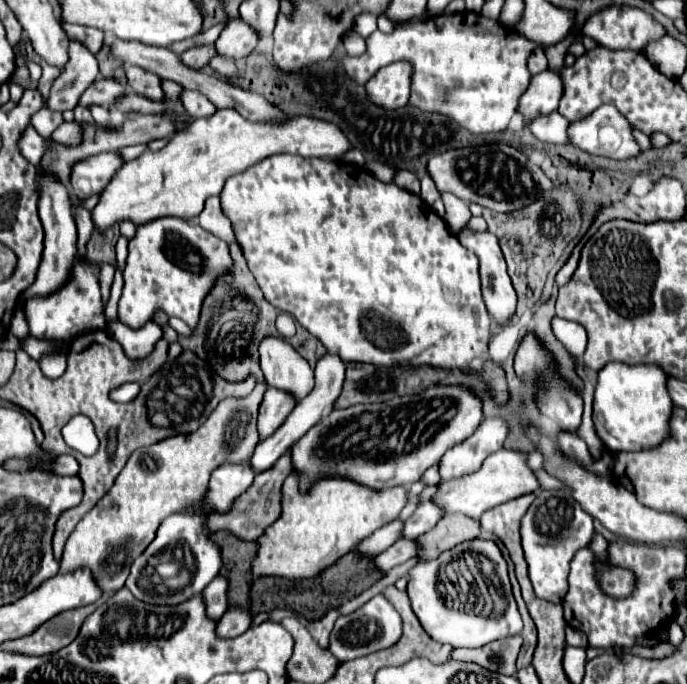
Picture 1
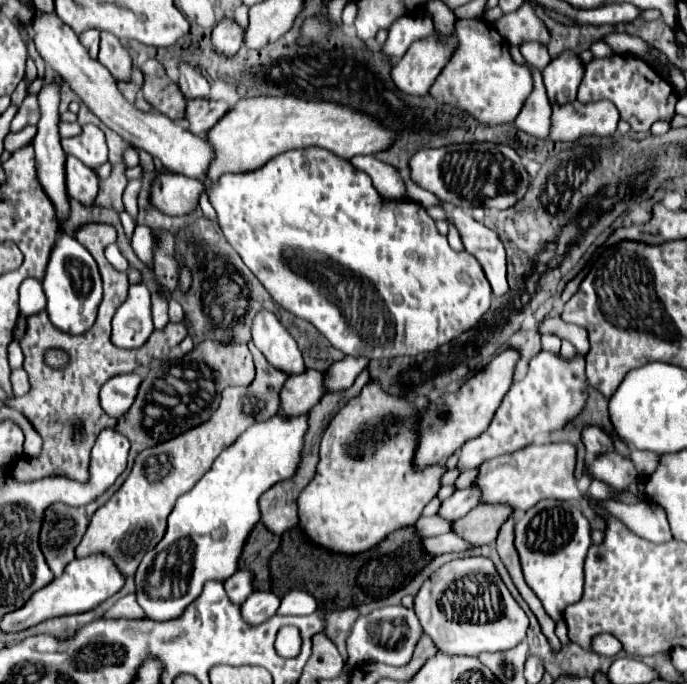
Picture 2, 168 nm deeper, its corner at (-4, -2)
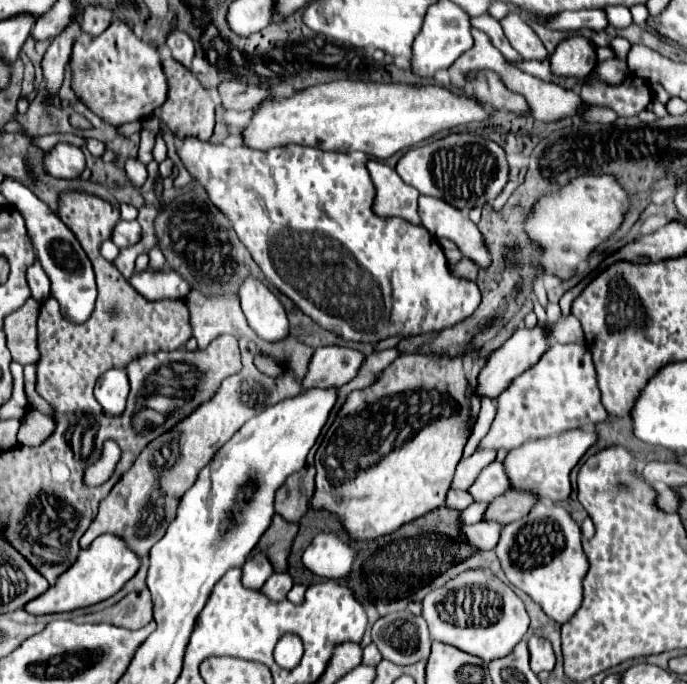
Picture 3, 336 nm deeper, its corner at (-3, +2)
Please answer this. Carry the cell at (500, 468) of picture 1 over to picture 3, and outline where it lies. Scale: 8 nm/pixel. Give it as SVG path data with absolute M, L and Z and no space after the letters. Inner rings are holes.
M573 430L573 432L561 432L557 436L549 436L549 438L541 438L541 440L531 440L531 442L525 442L521 448L511 450L507 454L507 458L503 460L505 474L509 476L509 490L517 492L521 488L525 488L527 492L533 492L541 500L543 498L549 498L553 502L567 500L571 494L569 474L571 474L573 466L585 454L585 450L595 440L597 440L595 432Z

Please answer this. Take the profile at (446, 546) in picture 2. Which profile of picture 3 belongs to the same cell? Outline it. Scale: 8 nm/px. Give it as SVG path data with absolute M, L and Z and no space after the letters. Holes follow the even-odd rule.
M477 522L473 524L473 528L465 528L465 532L461 534L465 536L469 546L477 550L493 550L497 546L499 532L501 532L501 524L497 522Z

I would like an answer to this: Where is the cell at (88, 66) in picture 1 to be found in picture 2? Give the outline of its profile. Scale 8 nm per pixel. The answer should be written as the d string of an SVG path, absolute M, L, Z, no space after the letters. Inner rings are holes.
M94 28L86 30L80 34L80 40L82 40L84 48L90 52L90 56L96 58L98 56L98 44L100 44L100 30L94 30Z

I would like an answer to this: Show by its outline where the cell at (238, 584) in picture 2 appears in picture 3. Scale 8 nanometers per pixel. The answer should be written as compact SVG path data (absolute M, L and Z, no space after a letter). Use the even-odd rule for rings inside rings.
M255 554L255 556L251 556L251 558L243 564L241 572L243 572L241 582L245 584L245 588L249 588L249 590L259 590L259 588L265 584L265 580L273 574L273 568L271 568L267 556Z

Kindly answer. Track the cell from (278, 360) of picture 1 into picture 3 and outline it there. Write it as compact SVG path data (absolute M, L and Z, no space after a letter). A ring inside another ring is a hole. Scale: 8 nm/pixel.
M247 278L241 286L239 300L249 326L253 328L253 332L257 332L261 340L281 342L289 336L285 308L259 280Z

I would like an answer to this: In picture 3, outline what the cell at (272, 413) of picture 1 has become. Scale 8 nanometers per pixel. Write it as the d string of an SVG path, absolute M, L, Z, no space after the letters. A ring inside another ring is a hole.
M327 346L317 348L311 356L307 374L301 382L303 390L309 388L339 388L355 378L359 366L363 362L363 354L351 348Z

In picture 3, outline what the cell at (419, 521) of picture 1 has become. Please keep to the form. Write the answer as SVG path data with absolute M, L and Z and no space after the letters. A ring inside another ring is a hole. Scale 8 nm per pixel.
M493 462L481 472L481 476L477 476L477 480L469 486L469 492L471 492L475 502L487 502L489 504L497 496L501 496L507 488L509 488L509 480L503 472L503 464Z

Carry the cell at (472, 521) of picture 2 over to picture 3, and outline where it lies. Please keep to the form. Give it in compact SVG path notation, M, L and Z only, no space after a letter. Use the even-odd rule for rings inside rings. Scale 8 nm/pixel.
M505 492L497 496L485 510L485 520L497 520L497 524L505 526L513 520L521 520L523 516L529 514L531 506L535 504L535 496L527 492Z

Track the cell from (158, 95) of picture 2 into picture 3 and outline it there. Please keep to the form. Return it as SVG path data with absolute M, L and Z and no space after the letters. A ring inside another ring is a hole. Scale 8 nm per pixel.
M163 60L167 84L169 84L169 96L161 108L157 108L155 116L175 132L177 138L185 136L197 136L201 140L209 140L215 126L215 100L211 94L199 84L197 76L189 72L185 66L181 66L175 60Z

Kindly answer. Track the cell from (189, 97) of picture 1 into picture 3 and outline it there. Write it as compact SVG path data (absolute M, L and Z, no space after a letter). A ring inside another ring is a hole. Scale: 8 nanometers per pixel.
M173 30L173 32L167 36L167 46L171 48L173 58L175 58L179 64L185 64L185 68L191 68L191 62L193 62L193 58L195 58L195 46L193 46L193 40L191 40L185 32Z

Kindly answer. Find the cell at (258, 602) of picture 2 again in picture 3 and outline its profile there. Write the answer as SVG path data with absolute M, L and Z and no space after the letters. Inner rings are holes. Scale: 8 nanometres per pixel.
M273 574L265 582L265 586L261 588L261 592L265 592L265 596L273 598L275 602L281 602L287 596L287 592L291 590L291 586L293 586L291 576L287 576L287 574Z

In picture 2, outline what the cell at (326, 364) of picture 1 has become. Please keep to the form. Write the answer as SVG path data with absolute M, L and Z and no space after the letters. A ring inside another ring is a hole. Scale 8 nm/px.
M350 356L350 358L340 360L338 364L330 366L328 368L328 380L326 380L328 392L336 392L336 390L342 390L342 388L350 388L350 384L358 376L358 372L362 372L368 366L368 362L370 360L366 356L360 356L360 358L352 358Z

